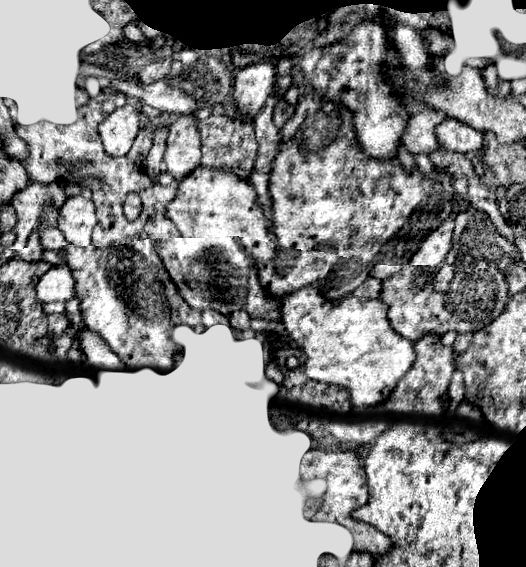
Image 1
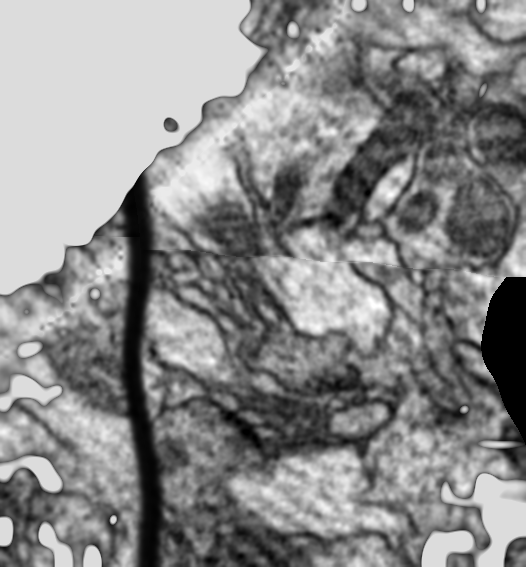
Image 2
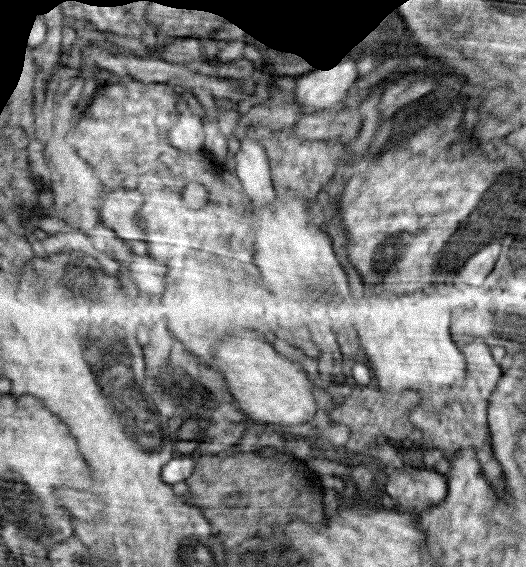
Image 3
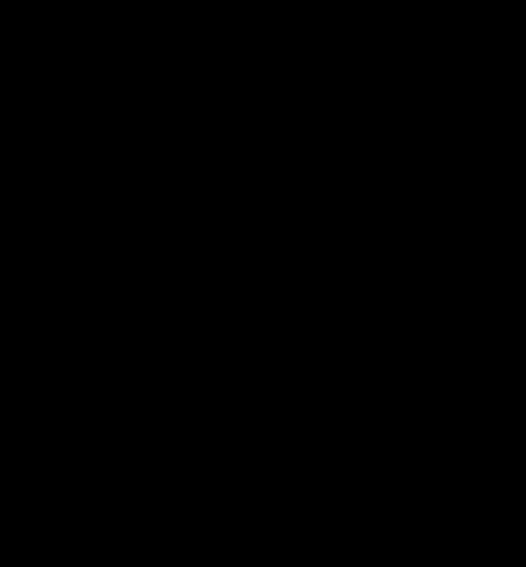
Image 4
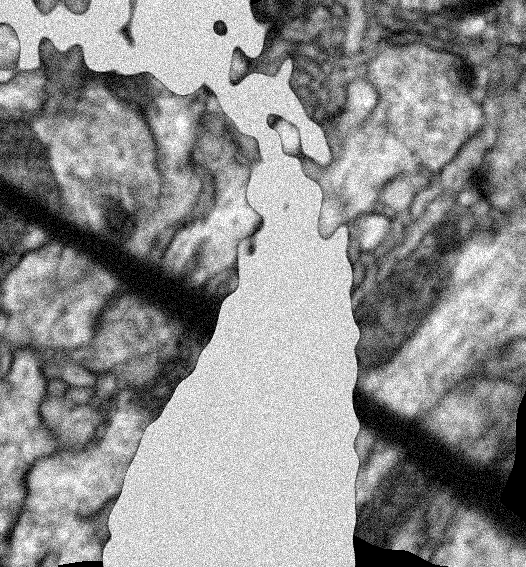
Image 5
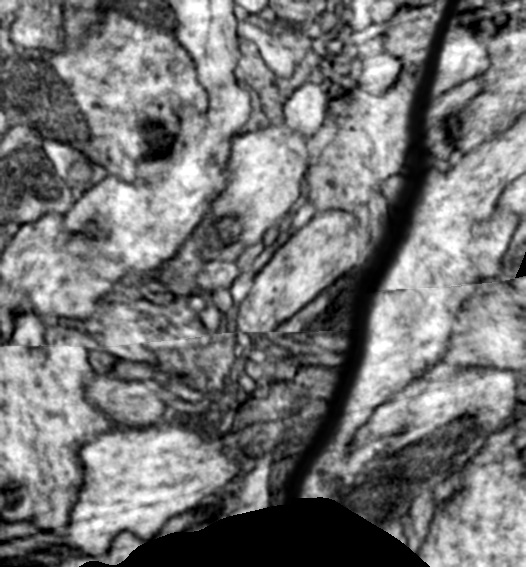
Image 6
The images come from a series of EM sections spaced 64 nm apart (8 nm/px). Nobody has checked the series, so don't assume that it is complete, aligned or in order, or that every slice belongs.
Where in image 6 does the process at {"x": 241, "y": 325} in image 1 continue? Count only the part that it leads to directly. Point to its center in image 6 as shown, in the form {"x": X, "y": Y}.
{"x": 218, "y": 275}

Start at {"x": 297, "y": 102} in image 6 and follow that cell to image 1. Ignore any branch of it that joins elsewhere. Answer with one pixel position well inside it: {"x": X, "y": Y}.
{"x": 182, "y": 146}

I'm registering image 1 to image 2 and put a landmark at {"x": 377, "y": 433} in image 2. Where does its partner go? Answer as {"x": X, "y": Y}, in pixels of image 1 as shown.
{"x": 377, "y": 444}

